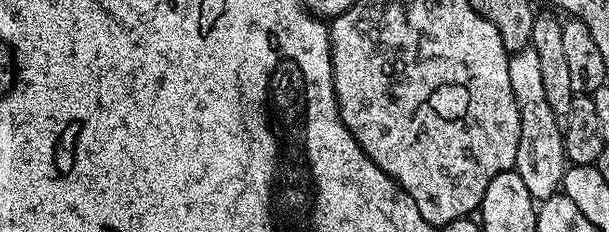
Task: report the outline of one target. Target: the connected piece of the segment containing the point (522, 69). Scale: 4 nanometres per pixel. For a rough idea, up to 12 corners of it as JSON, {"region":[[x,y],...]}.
{"region":[[531,47],[509,59],[519,107],[515,172],[534,202],[562,188],[562,122]]}

